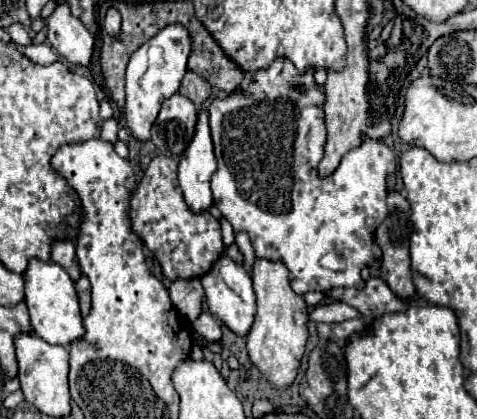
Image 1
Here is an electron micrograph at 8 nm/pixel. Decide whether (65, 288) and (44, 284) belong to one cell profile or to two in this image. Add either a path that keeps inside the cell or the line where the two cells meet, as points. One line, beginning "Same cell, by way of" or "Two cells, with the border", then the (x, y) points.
Same cell, by way of (54, 289)

